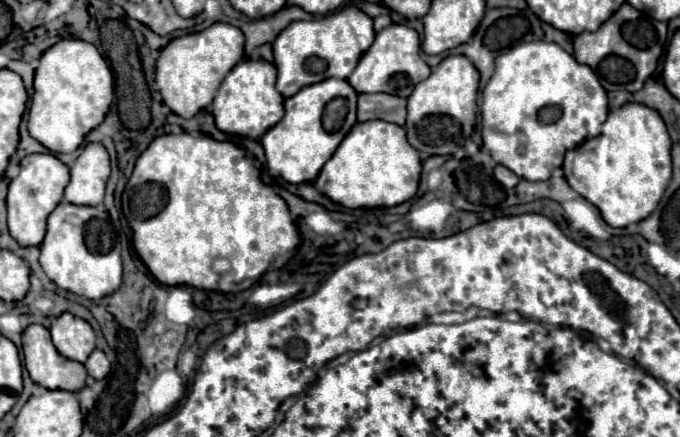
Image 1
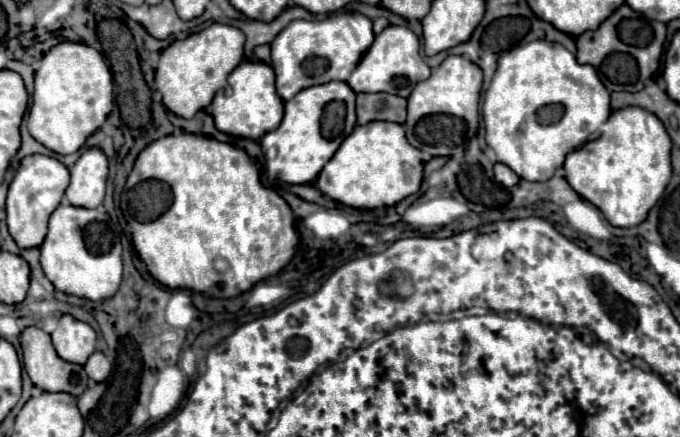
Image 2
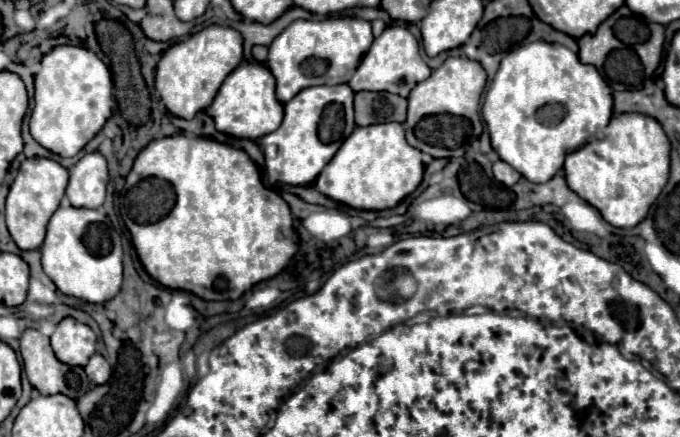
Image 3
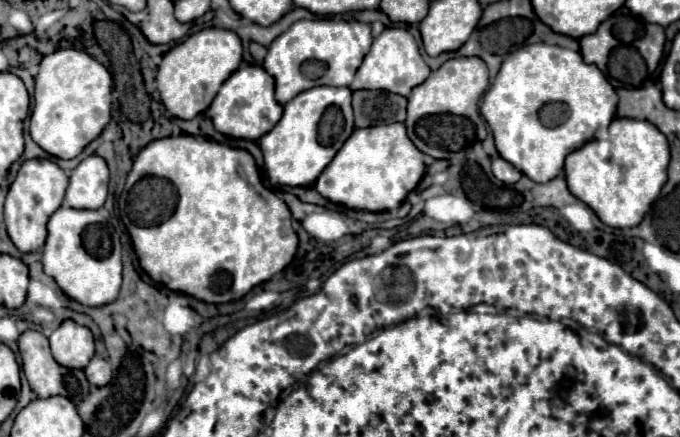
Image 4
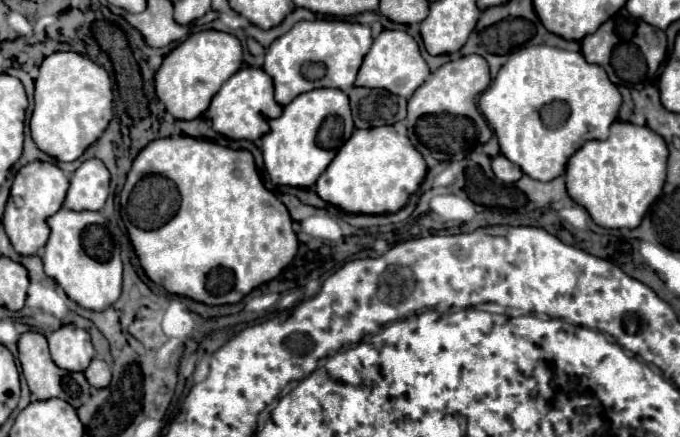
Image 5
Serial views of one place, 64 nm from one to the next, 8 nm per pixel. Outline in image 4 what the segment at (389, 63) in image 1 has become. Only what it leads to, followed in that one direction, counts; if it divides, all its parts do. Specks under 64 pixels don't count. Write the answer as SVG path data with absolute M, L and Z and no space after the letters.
M386 28L378 38L374 38L370 52L350 84L350 90L386 90L400 96L410 96L412 88L422 84L428 76L430 68L422 60L414 36L406 28Z

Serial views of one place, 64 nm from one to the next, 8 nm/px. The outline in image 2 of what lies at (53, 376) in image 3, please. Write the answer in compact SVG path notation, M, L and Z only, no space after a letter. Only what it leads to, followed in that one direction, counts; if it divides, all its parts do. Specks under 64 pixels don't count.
M30 326L20 334L20 344L22 344L22 354L24 354L24 368L30 376L30 380L38 388L42 388L46 392L68 392L72 396L78 396L78 394L84 392L86 382L88 382L84 368L80 364L72 364L72 362L62 360L52 346L50 334L46 334L38 326Z

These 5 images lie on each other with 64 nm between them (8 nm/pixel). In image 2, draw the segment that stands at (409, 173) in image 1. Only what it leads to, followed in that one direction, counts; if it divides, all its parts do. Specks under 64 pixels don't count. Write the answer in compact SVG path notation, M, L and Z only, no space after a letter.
M372 122L356 126L340 144L332 160L318 174L316 188L350 208L374 210L382 206L394 206L420 190L422 166L422 152L408 144L400 124Z

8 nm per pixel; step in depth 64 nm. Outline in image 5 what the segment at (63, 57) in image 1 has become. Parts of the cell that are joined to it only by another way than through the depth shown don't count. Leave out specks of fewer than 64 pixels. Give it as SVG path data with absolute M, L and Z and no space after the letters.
M54 52L44 58L36 78L34 101L30 118L32 140L42 152L60 162L80 158L113 118L112 82L108 72L78 52Z

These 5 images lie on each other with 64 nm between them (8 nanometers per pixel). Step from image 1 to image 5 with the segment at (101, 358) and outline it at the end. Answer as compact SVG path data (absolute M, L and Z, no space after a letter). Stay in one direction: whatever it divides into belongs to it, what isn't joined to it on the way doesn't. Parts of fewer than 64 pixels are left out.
M94 358L90 362L90 366L84 370L84 376L90 382L90 386L94 386L94 388L106 388L110 384L112 372L110 372L110 366L104 360Z

